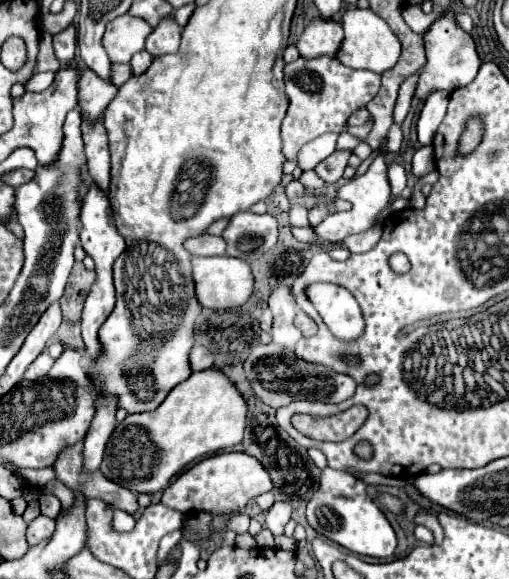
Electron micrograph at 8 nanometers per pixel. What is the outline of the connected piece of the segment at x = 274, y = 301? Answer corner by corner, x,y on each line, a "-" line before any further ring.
278,285
268,299
268,307
274,313
274,325
272,325
274,343
294,349
294,345
298,343
302,333
294,327
294,317
298,313
298,305
294,301
292,287

